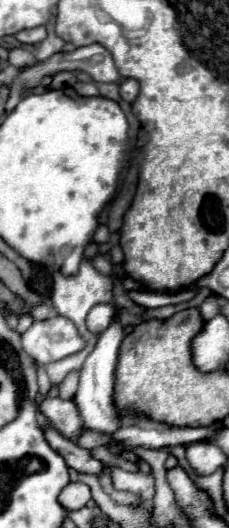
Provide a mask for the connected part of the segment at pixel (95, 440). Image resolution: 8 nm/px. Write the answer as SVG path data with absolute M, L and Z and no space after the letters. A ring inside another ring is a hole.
M84 430L82 436L76 440L78 446L82 448L94 448L94 446L100 446L100 444L106 444L106 438L102 438L100 434L92 432L92 430Z

